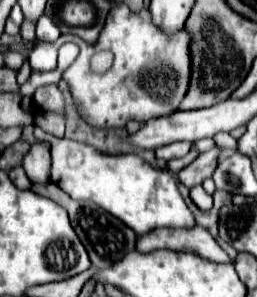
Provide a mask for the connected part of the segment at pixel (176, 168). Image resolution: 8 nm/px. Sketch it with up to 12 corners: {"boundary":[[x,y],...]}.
{"boundary":[[192,146],[184,158],[167,162],[167,169],[178,173],[198,158],[198,150]]}

